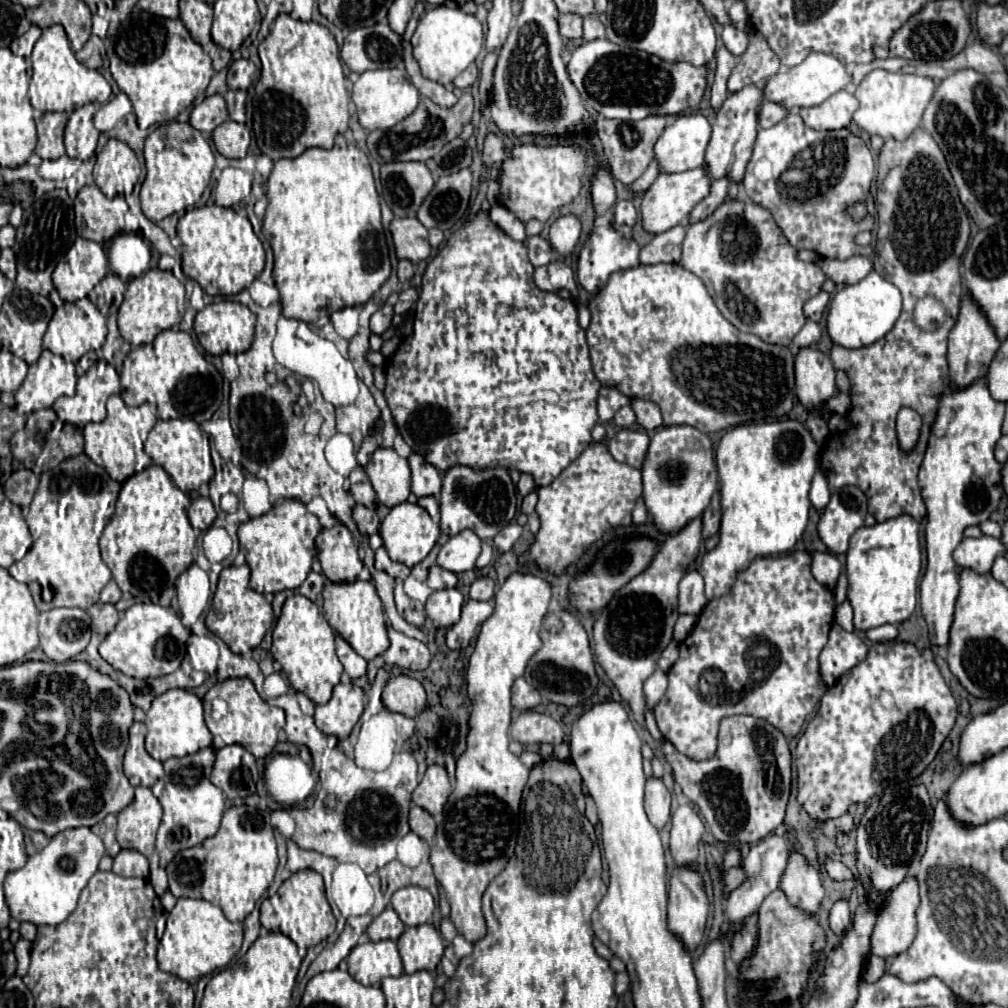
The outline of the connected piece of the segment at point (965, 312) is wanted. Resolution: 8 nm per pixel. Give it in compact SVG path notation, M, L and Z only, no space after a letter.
M966 293L962 297L960 313L956 319L956 325L950 329L948 335L948 363L950 363L950 381L954 387L968 387L976 379L980 379L992 361L994 351L998 351L1000 339L996 337L994 327L978 307L978 303Z

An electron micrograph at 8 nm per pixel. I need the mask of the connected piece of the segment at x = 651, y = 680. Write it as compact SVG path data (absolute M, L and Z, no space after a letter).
M656 669L656 673L652 673L646 681L644 681L644 699L646 699L646 711L654 711L656 703L662 699L664 691L666 691L668 679L666 673L662 669Z

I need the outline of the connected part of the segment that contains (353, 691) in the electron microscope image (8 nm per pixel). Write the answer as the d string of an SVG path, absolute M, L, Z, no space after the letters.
M338 683L334 687L332 699L324 705L316 705L314 723L324 735L336 735L338 739L346 739L352 727L358 723L362 711L366 707L366 693L348 683Z

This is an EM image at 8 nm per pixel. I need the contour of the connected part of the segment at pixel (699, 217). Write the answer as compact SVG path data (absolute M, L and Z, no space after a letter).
M716 179L712 183L712 189L710 189L710 195L706 199L702 199L694 211L690 213L690 219L688 223L698 223L698 221L704 221L708 215L712 215L726 199L726 193L728 193L728 179Z

